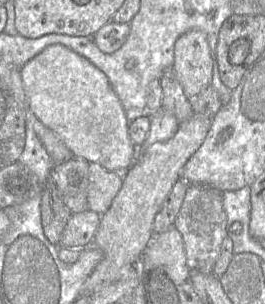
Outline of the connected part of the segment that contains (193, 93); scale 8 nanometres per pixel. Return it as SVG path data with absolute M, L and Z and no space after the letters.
M191 30L177 39L173 70L186 96L191 100L211 85L212 57L204 32Z

